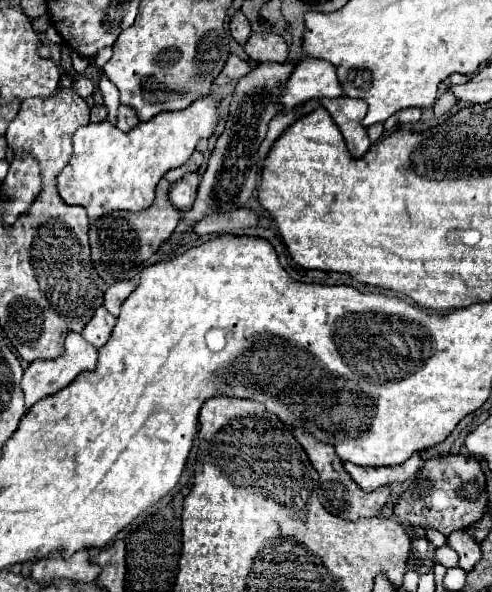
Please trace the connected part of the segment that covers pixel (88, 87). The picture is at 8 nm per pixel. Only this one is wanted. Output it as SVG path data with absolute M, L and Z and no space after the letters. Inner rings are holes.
M81 76L77 82L73 82L73 88L75 88L75 92L79 92L79 96L87 98L87 96L91 96L91 94L93 94L95 84L93 84L93 80L91 80L91 78Z

